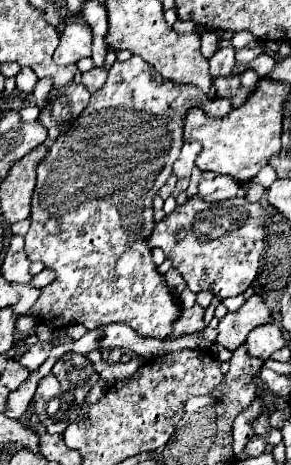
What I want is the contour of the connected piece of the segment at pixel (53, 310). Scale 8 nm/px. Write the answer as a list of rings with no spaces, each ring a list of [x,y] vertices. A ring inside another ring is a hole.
[[[132,56],[128,62],[116,60],[112,64],[106,84],[92,94],[90,104],[78,116],[74,126],[52,142],[48,156],[38,166],[38,184],[32,196],[30,214],[32,226],[26,234],[24,250],[30,260],[40,260],[46,268],[54,270],[56,278],[40,290],[40,298],[36,300],[36,306],[32,306],[32,316],[54,330],[70,324],[84,324],[88,330],[94,330],[102,324],[122,322],[140,336],[168,338],[170,324],[180,316],[180,308],[168,290],[164,276],[152,262],[152,250],[148,246],[148,238],[154,230],[152,198],[172,174],[172,164],[184,144],[184,114],[200,104],[208,116],[222,118],[232,108],[238,108],[250,92],[252,88],[240,88],[238,94],[224,104],[220,98],[208,100],[206,94],[192,84],[164,80],[140,56]],[[122,256],[126,256],[124,270],[118,268]]]

